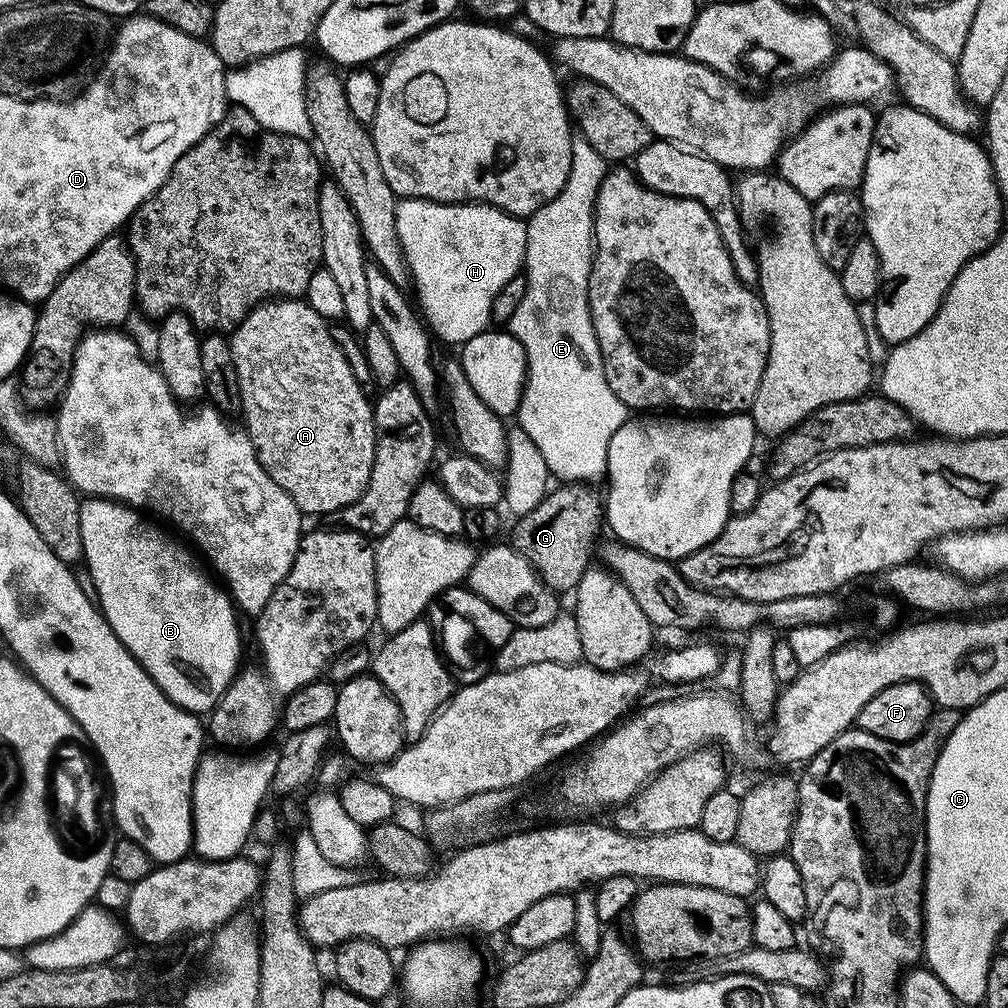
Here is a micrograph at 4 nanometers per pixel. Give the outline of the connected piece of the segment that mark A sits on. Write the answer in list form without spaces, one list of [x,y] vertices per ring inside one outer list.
[[[273,298],[267,302],[261,302],[252,309],[252,312],[247,316],[241,324],[234,329],[230,336],[230,343],[232,345],[232,353],[234,354],[234,366],[238,370],[238,382],[240,383],[240,403],[242,405],[242,417],[248,425],[246,425],[246,431],[249,438],[252,440],[252,445],[256,451],[256,456],[260,460],[260,465],[266,470],[266,474],[270,474],[270,478],[274,478],[274,482],[278,482],[278,486],[282,486],[282,490],[286,490],[286,494],[290,494],[290,498],[294,498],[294,502],[300,507],[301,513],[308,514],[313,512],[314,515],[320,516],[323,512],[332,512],[332,514],[338,514],[346,506],[350,506],[356,501],[358,497],[366,490],[366,486],[370,482],[370,474],[372,473],[372,467],[374,466],[374,450],[376,449],[376,423],[372,417],[373,405],[370,403],[370,396],[364,393],[364,388],[360,385],[360,380],[356,377],[356,372],[352,369],[350,361],[344,357],[342,349],[336,345],[336,340],[332,337],[329,321],[323,320],[316,311],[309,306],[307,299],[304,298]]]

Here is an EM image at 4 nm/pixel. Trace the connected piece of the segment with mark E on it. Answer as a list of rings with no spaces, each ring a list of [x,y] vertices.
[[[582,138],[573,139],[572,161],[570,162],[570,174],[566,178],[566,186],[553,200],[546,202],[537,212],[533,212],[531,216],[527,217],[528,237],[526,238],[526,250],[522,269],[522,275],[525,278],[525,293],[518,302],[517,309],[514,310],[513,316],[510,317],[506,323],[507,331],[525,348],[525,358],[527,360],[527,379],[524,382],[520,407],[514,415],[515,419],[518,421],[519,428],[530,436],[531,441],[538,446],[539,451],[541,451],[543,457],[546,458],[546,466],[549,467],[551,475],[560,482],[603,481],[608,471],[608,447],[610,446],[610,438],[614,438],[614,430],[618,430],[618,426],[622,426],[625,420],[629,419],[630,416],[628,407],[618,398],[618,394],[614,394],[614,390],[610,390],[610,382],[606,382],[604,359],[600,353],[598,338],[596,337],[594,322],[592,321],[592,311],[588,305],[588,279],[590,278],[592,257],[594,255],[592,217],[596,211],[596,191],[602,182],[602,178],[608,171],[610,171],[609,165],[594,150],[594,146],[590,146],[590,142],[586,142]]]

